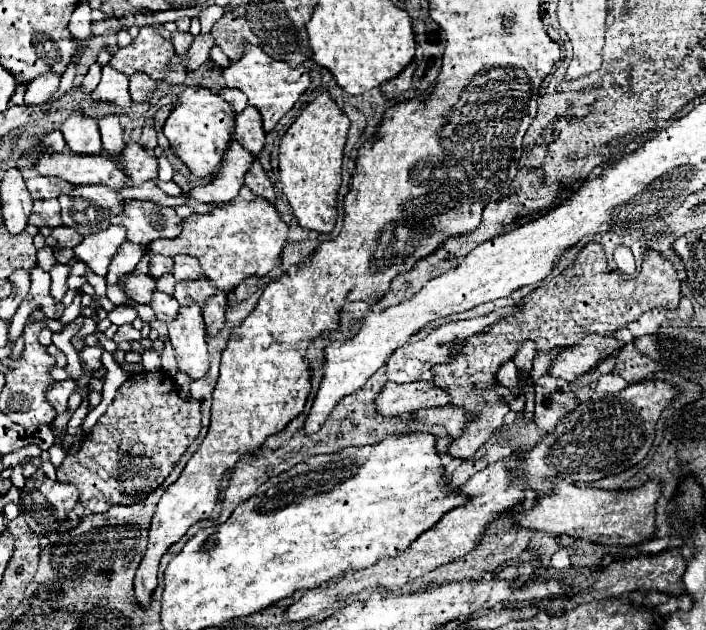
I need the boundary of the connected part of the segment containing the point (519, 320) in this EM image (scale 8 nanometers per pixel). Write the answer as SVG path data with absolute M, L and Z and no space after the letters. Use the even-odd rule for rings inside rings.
M588 243L570 269L554 277L546 287L538 287L522 301L524 309L520 309L520 313L514 313L512 317L506 317L504 321L492 325L492 329L470 337L460 347L458 355L450 357L448 363L434 367L432 383L440 385L440 389L444 389L452 397L450 405L462 405L468 413L478 411L478 417L468 423L466 431L450 445L452 457L472 457L486 443L486 439L504 423L510 407L490 403L484 395L488 395L486 389L496 385L496 373L502 363L514 359L516 351L522 347L524 341L534 341L536 353L550 353L552 349L574 347L576 341L580 341L588 333L614 333L616 329L636 321L648 309L676 309L680 301L680 281L672 261L664 259L654 249L648 249L644 253L642 271L636 275L636 281L624 281L616 271L608 267L602 245Z

